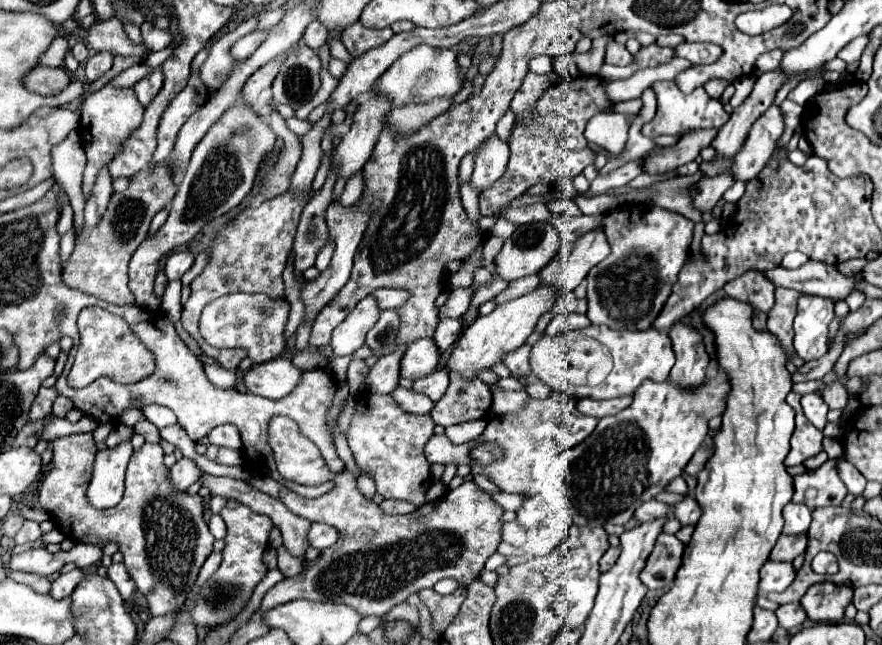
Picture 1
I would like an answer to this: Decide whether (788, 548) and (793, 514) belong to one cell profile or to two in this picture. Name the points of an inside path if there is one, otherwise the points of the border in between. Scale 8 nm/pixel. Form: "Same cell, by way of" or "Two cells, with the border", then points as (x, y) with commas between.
Two cells, with the border (781, 536), (796, 537), (801, 536), (802, 534), (806, 534)

